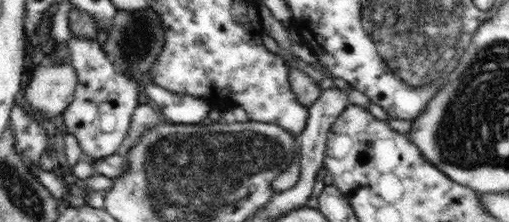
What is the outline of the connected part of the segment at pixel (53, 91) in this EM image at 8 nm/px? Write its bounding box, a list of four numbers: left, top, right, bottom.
[25,63,78,119]

